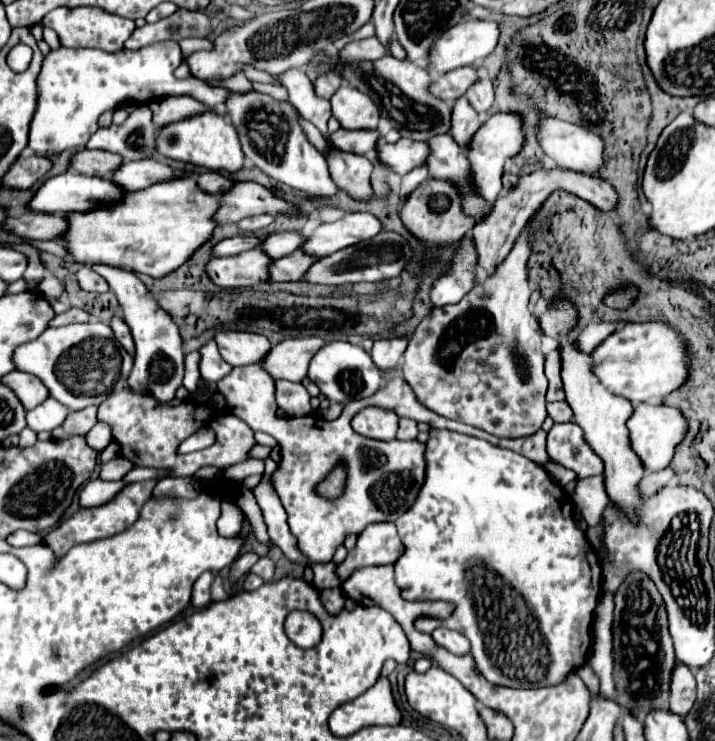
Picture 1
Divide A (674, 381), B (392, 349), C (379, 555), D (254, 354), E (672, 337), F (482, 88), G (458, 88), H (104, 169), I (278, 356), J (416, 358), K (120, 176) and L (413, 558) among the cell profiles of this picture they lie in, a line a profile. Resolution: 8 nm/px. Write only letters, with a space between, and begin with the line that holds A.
A E
B
C
D
F
G
H
I
J
K
L

